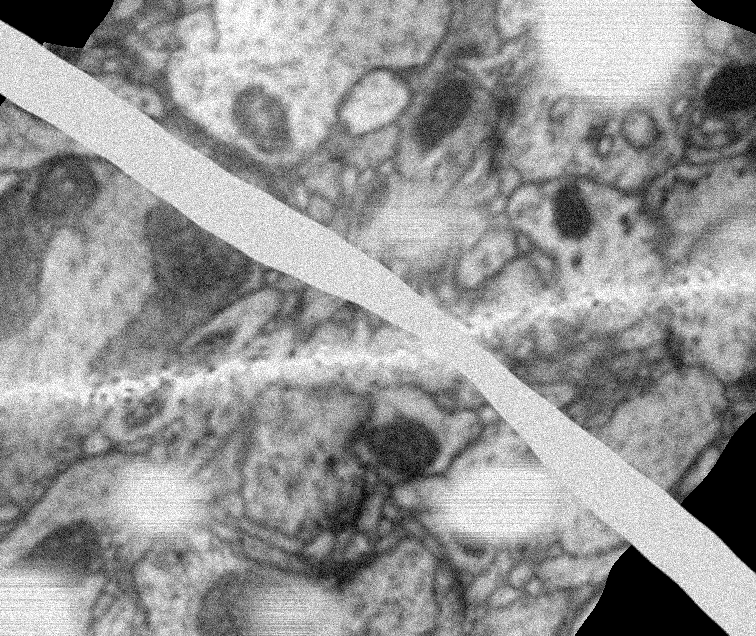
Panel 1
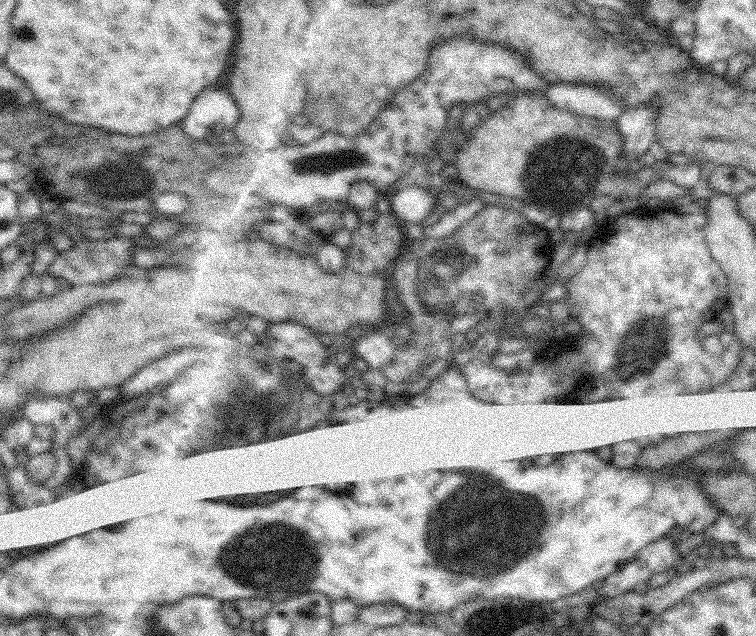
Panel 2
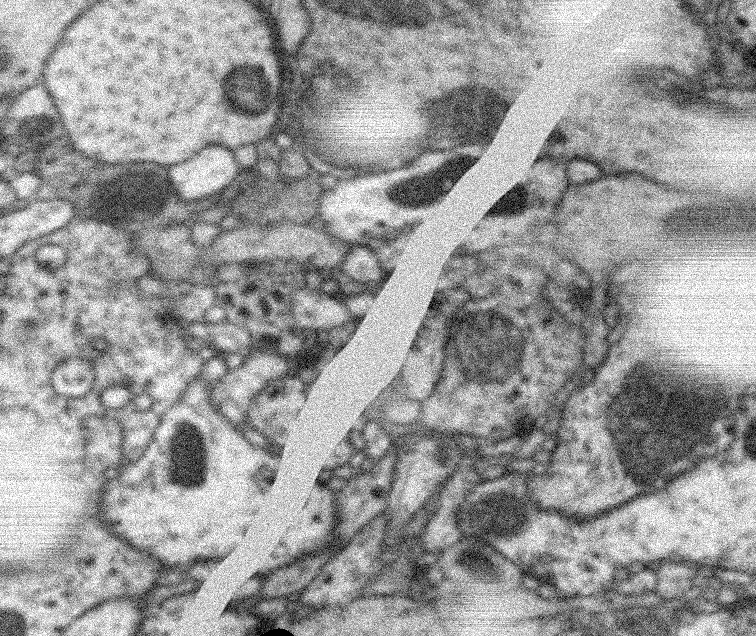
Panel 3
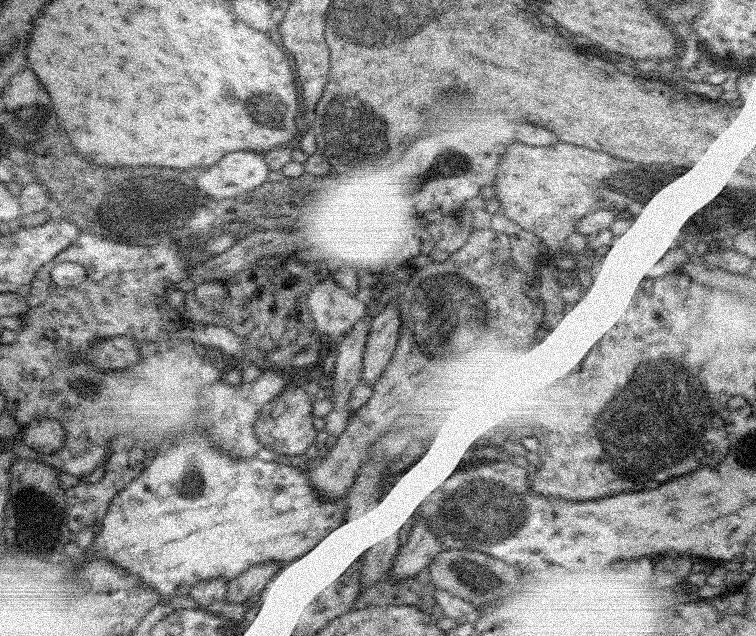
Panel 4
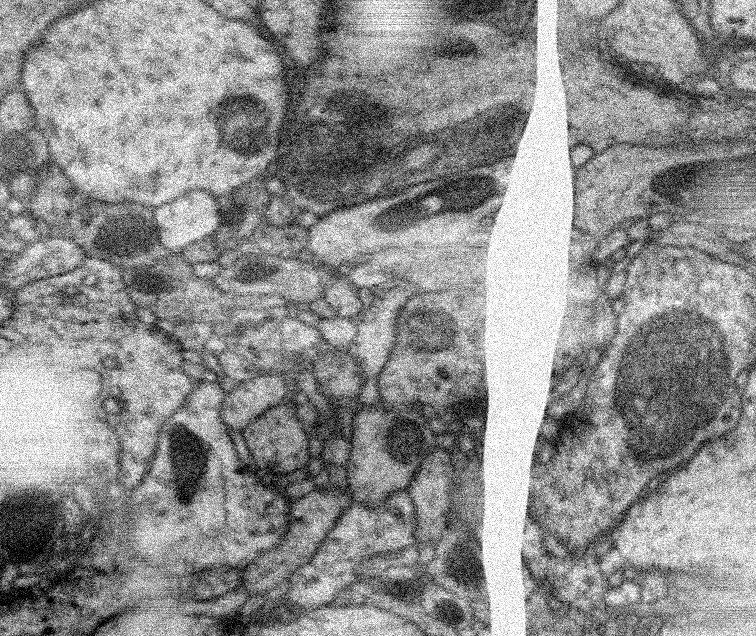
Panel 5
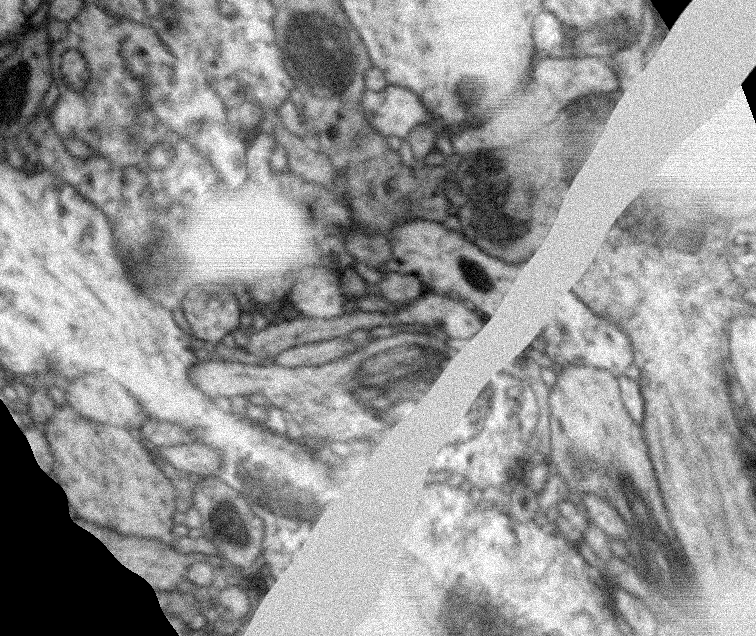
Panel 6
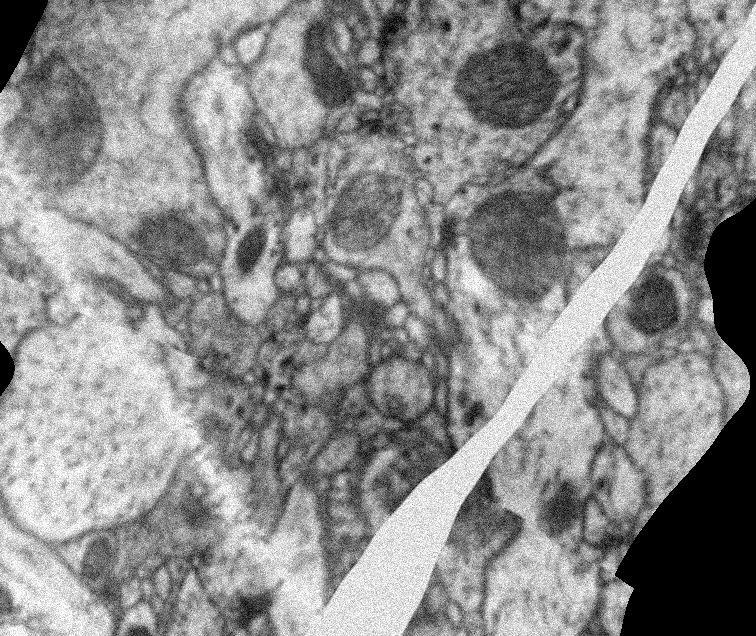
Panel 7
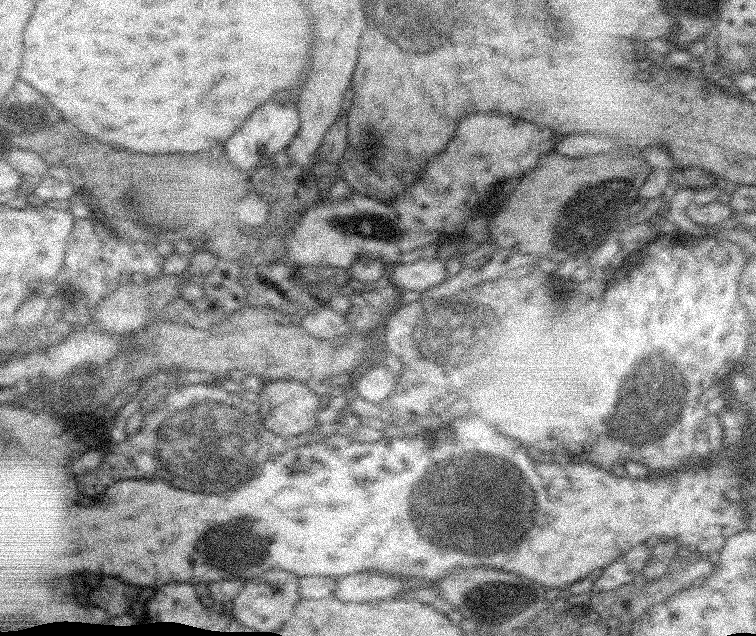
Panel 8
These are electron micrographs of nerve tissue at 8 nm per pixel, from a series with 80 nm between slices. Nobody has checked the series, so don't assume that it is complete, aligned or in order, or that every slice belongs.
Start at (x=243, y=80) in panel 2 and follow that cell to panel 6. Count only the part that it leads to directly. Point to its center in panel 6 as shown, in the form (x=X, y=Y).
(x=555, y=85)

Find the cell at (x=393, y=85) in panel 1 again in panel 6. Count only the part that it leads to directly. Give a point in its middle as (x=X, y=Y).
(x=394, y=110)

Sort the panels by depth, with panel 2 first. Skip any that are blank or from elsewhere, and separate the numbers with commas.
2, 8, 7, 6, 4, 3, 5, 1

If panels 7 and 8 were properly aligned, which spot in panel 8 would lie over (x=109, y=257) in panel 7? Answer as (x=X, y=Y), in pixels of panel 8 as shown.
(x=338, y=74)

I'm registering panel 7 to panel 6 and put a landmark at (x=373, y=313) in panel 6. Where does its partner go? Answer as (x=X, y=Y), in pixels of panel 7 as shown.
(x=324, y=278)

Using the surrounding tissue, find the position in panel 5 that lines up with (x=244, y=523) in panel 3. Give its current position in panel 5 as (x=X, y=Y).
(x=233, y=544)

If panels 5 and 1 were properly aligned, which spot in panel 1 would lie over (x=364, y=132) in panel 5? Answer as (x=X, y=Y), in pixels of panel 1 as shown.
(x=180, y=256)

